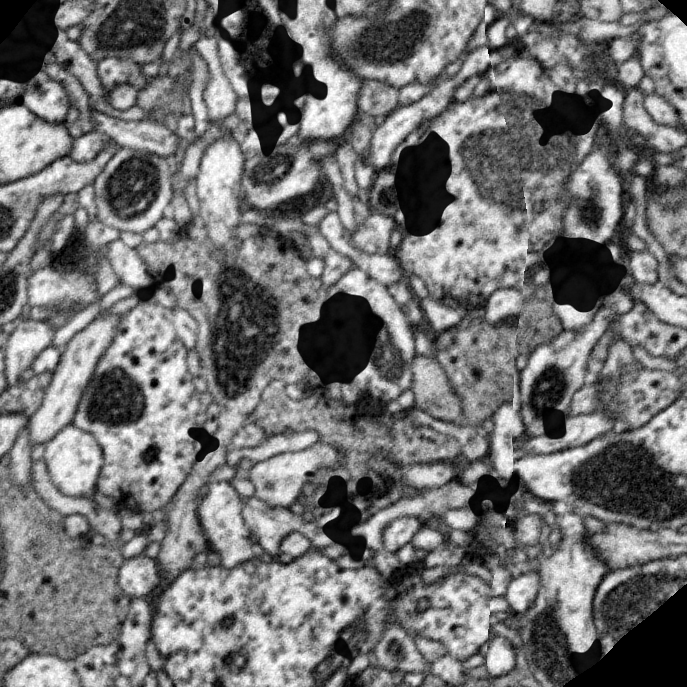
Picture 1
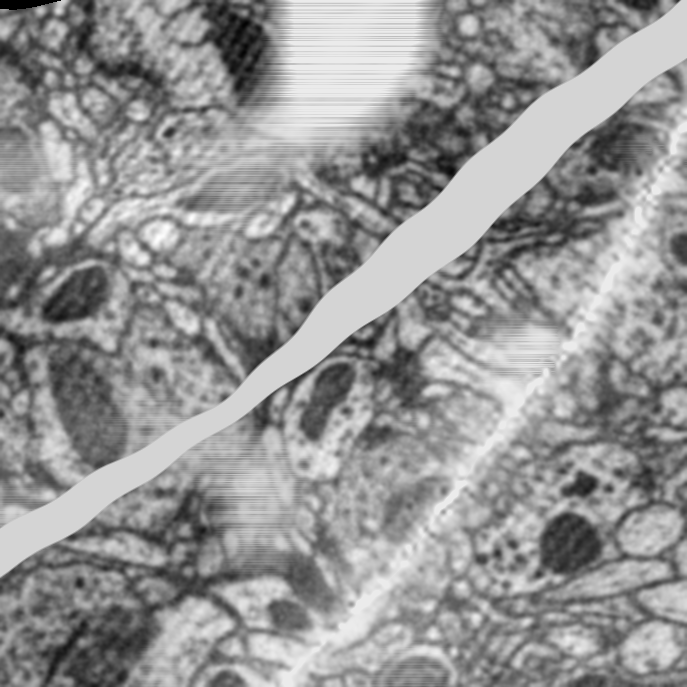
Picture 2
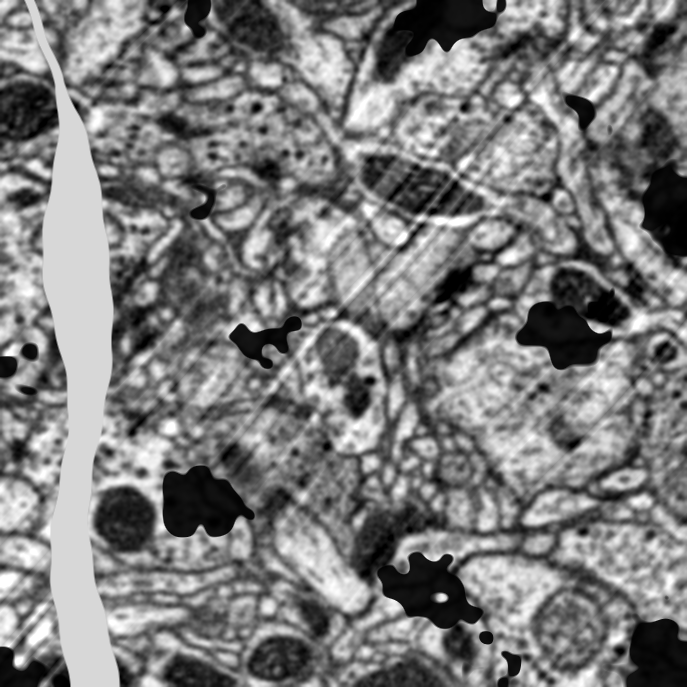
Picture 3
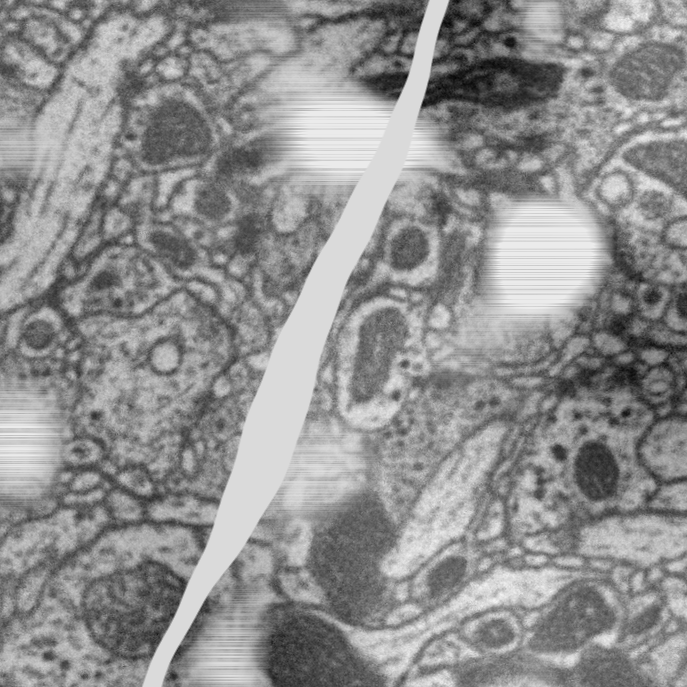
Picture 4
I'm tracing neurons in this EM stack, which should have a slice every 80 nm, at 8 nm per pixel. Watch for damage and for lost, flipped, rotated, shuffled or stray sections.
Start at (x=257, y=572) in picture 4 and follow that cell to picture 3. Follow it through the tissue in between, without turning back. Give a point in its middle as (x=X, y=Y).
(x=456, y=638)

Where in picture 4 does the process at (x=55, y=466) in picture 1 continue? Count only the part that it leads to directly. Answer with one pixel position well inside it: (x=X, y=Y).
(x=675, y=447)

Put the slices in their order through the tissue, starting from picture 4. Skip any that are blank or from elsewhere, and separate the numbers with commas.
4, 3, 2, 1

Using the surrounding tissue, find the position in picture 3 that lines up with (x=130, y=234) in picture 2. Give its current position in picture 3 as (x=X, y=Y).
(x=522, y=236)

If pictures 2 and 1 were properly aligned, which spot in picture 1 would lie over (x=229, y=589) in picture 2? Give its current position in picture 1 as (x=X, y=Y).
(x=338, y=146)

